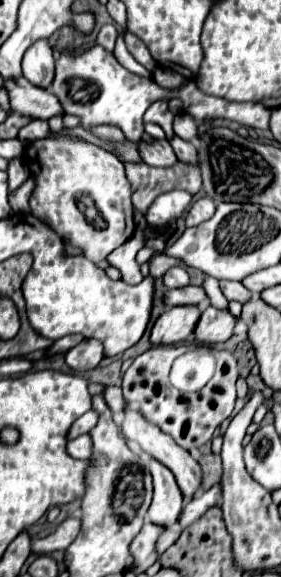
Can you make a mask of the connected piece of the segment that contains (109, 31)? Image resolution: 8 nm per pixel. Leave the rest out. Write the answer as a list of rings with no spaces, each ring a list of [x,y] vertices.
[[[104,24],[98,32],[98,44],[102,48],[106,48],[108,52],[114,50],[114,42],[116,42],[116,36],[118,36],[118,30],[114,24]]]

